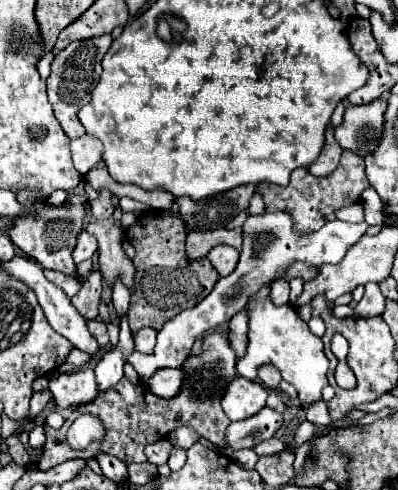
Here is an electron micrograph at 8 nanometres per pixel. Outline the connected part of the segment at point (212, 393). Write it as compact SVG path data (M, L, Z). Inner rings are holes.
M224 330L224 332L208 334L202 340L202 352L196 354L196 356L186 358L186 362L182 364L182 372L184 372L182 388L172 398L154 396L152 392L146 390L142 380L138 380L138 384L134 384L124 376L116 386L112 386L106 392L102 392L92 404L78 406L72 412L74 418L80 416L80 414L86 414L86 412L98 414L102 418L104 426L108 428L106 440L100 442L100 444L90 446L88 450L72 450L66 444L66 430L70 428L70 424L74 420L72 416L62 424L60 430L54 430L48 424L44 424L46 444L44 444L42 456L38 460L38 468L42 472L46 472L46 470L70 460L70 458L94 458L100 452L116 456L126 464L146 462L148 458L144 454L144 448L148 444L154 444L156 440L164 438L164 436L168 436L172 430L176 430L180 426L194 428L202 438L208 438L212 444L218 444L218 446L224 444L224 432L226 432L230 420L224 414L220 402L222 402L222 396L224 396L224 390L226 390L228 382L238 376L236 362L238 362L238 356L236 356L236 352L234 352L234 348L230 344L228 330Z

